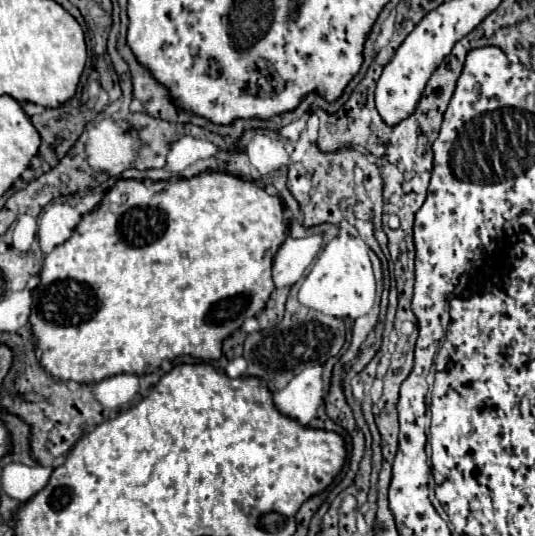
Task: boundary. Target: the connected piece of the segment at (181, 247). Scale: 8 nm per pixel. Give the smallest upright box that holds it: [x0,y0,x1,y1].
[29,173,285,383]

